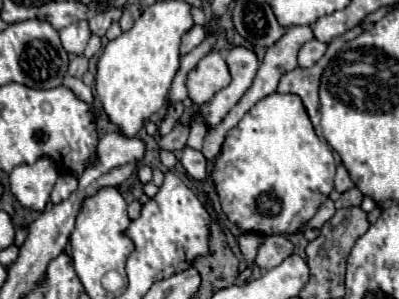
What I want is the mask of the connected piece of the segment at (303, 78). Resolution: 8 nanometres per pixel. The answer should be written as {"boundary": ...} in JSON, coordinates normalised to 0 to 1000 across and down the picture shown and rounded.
{"boundary":[[[845,130],[825,144],[825,164],[820,164],[815,191],[799,211],[789,211],[774,231],[744,224],[744,231],[714,244],[704,258],[704,271],[699,271],[699,291],[694,291],[699,311],[739,311],[739,318],[749,318],[759,331],[759,351],[764,351],[779,405],[789,405],[789,418],[794,418],[794,385],[799,385],[799,318],[794,318],[799,264],[805,264],[805,244],[810,244],[815,217],[825,211],[825,197],[840,177],[845,177]]]}

